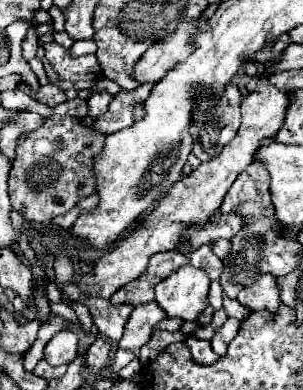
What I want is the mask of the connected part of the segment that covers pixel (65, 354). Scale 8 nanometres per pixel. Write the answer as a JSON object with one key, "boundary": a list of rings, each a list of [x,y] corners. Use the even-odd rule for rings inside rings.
{"boundary":[[[58,331],[44,347],[44,359],[50,365],[72,363],[78,355],[78,335],[74,331]]]}

